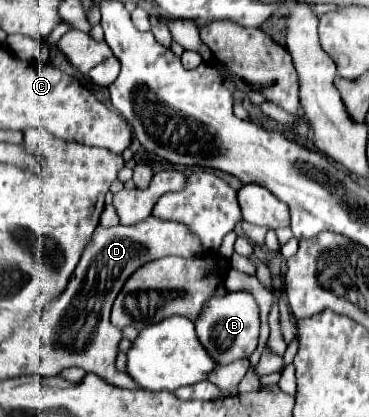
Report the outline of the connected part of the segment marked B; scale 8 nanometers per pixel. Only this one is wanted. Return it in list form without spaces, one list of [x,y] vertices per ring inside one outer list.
[[[245,290],[229,292],[223,298],[213,298],[205,312],[201,312],[201,320],[195,322],[199,342],[207,348],[209,356],[217,364],[231,364],[241,358],[249,358],[259,342],[259,308],[253,296]]]

